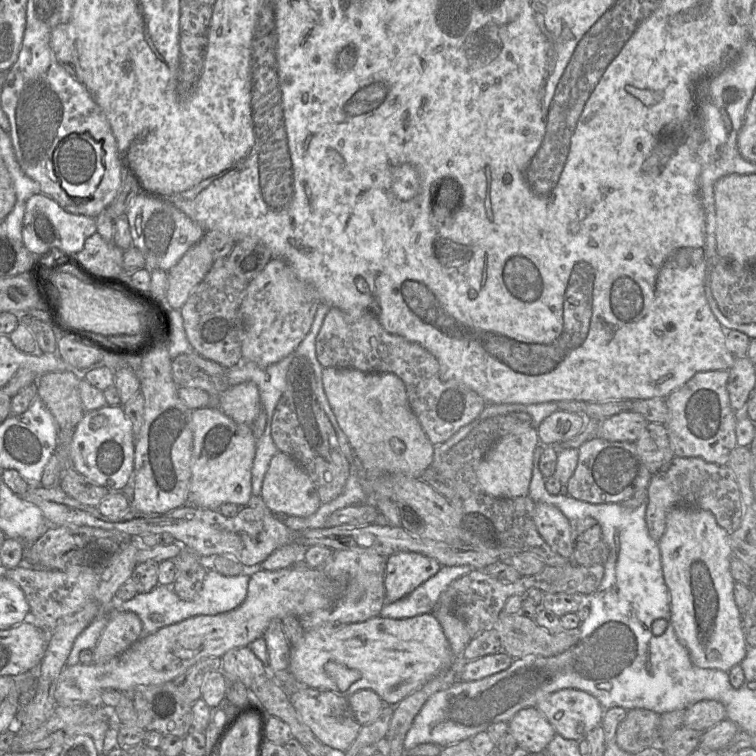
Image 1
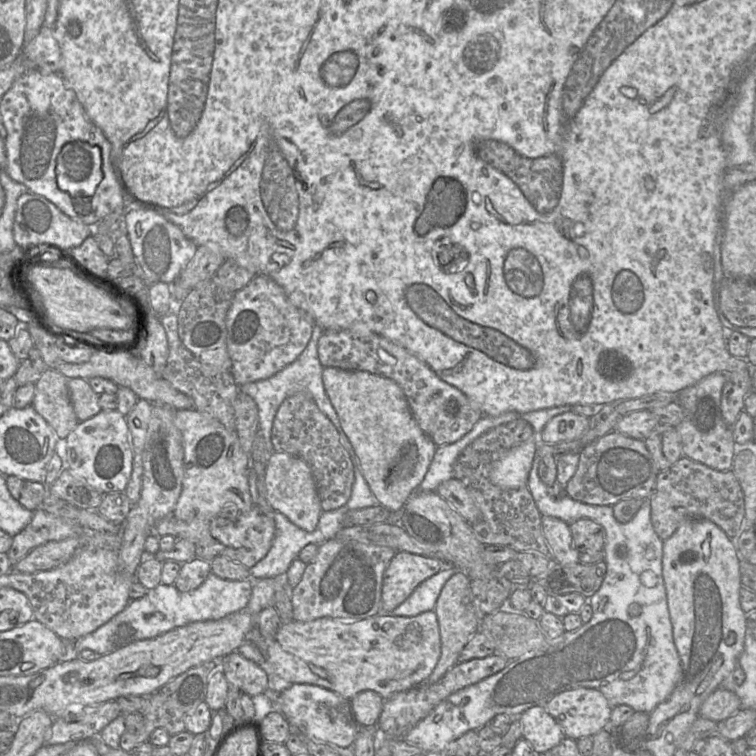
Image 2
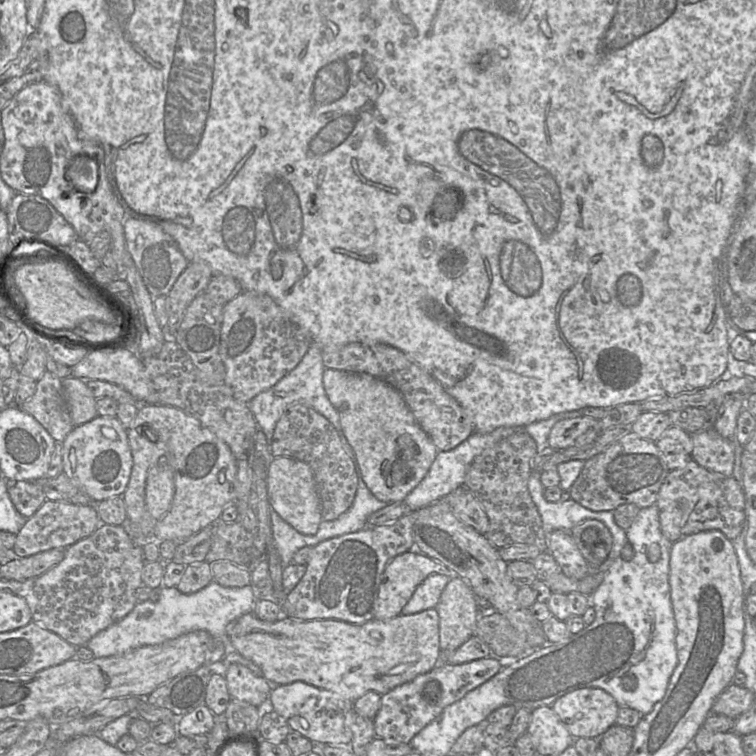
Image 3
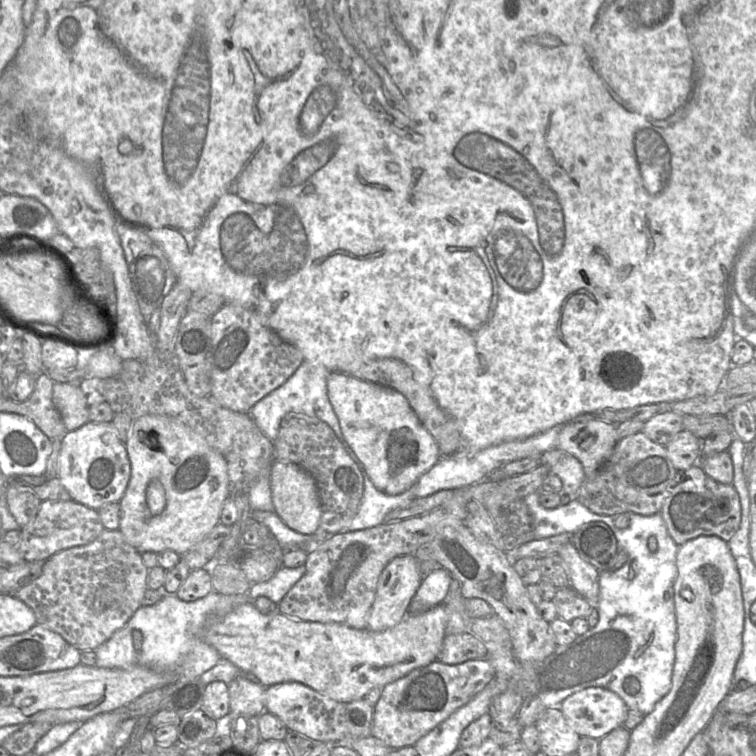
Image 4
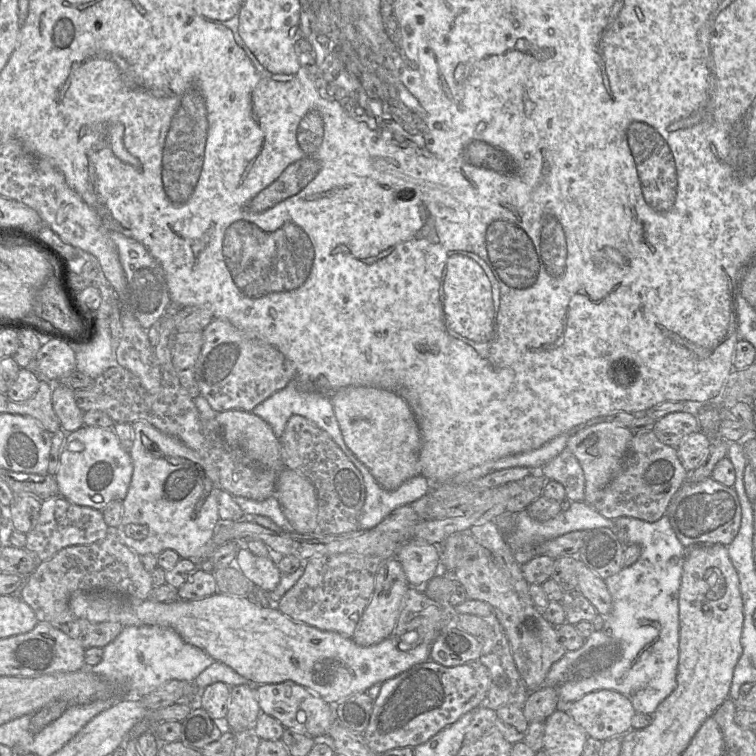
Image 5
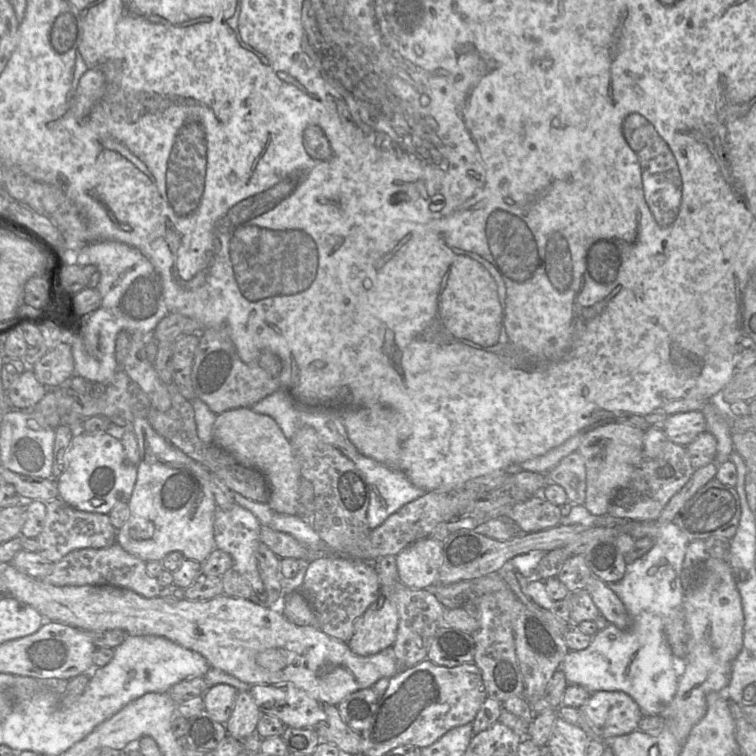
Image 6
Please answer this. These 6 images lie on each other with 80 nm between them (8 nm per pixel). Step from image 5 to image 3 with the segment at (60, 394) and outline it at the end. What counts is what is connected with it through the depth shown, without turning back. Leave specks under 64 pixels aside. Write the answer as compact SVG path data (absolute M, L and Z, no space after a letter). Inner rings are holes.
M75 377L63 379L62 388L74 426L98 416L96 398L84 380Z

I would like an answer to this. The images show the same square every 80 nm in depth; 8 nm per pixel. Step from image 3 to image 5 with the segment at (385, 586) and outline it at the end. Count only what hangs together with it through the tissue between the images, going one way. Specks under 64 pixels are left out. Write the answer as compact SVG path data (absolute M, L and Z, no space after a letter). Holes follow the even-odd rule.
M396 556L381 564L376 575L375 588L371 600L351 637L356 644L363 647L375 645L394 633L405 594L410 587L401 562Z

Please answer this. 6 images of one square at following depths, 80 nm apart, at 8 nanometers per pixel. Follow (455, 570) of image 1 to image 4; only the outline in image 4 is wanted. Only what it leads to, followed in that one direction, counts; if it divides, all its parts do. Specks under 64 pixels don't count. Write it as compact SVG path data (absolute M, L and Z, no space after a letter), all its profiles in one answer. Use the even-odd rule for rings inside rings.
M436 569L423 577L410 603L408 613L418 614L442 604L448 595L450 585L451 575L445 569Z

